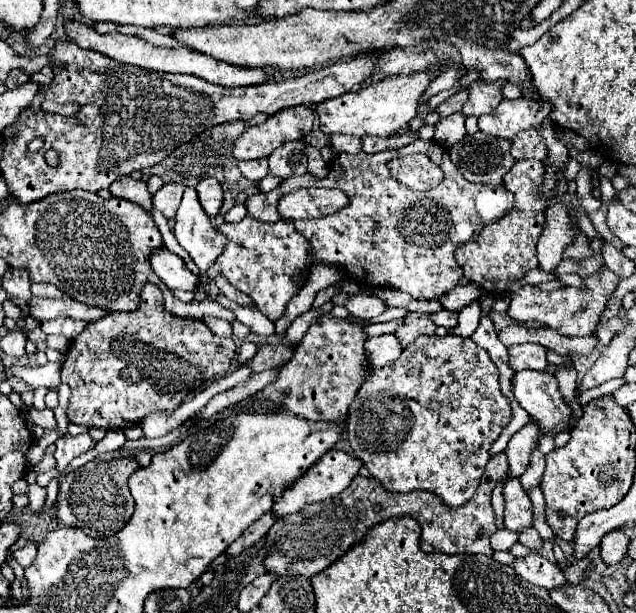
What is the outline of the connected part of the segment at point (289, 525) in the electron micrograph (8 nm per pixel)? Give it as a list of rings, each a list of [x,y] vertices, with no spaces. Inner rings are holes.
[[[503,452],[495,454],[485,468],[483,480],[475,492],[475,496],[461,508],[447,508],[441,500],[437,500],[431,492],[409,492],[409,494],[393,494],[381,488],[375,478],[355,476],[351,484],[335,498],[305,506],[299,514],[289,514],[271,526],[267,532],[267,542],[271,544],[269,556],[265,558],[267,570],[281,576],[315,576],[321,570],[329,568],[335,560],[339,560],[351,546],[359,544],[369,530],[379,522],[385,522],[393,514],[411,516],[421,526],[421,550],[423,552],[443,552],[443,554],[491,554],[489,534],[497,530],[495,514],[491,508],[491,492],[501,480],[507,476],[507,456]]]

